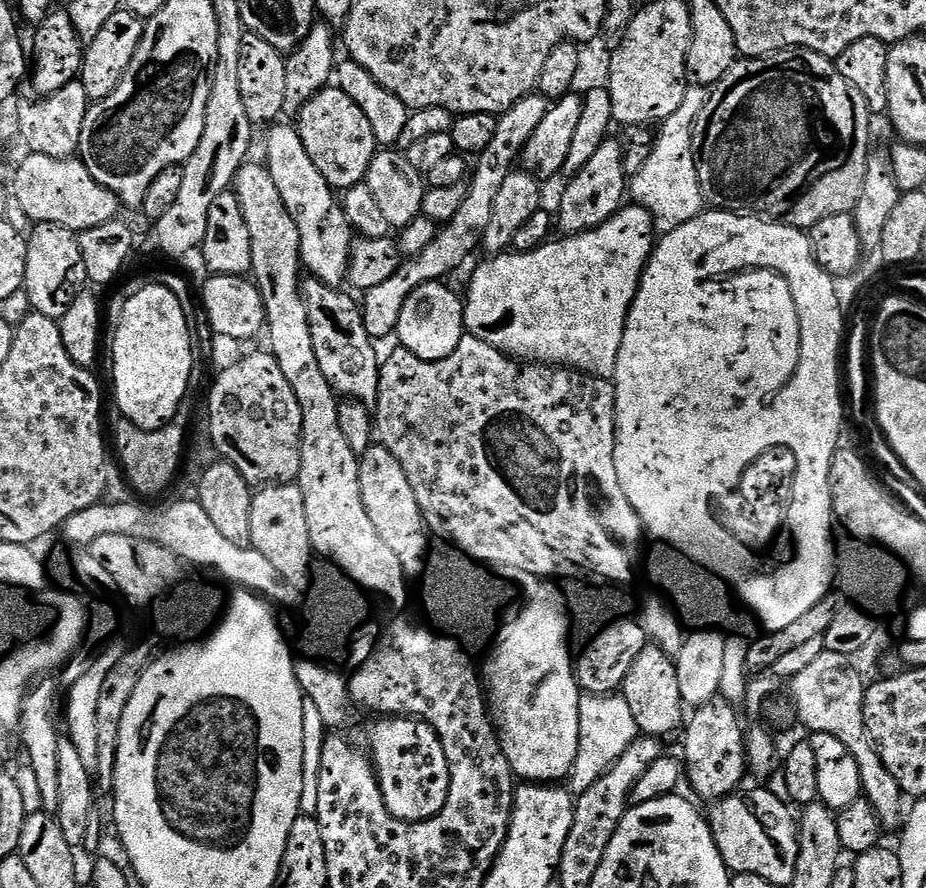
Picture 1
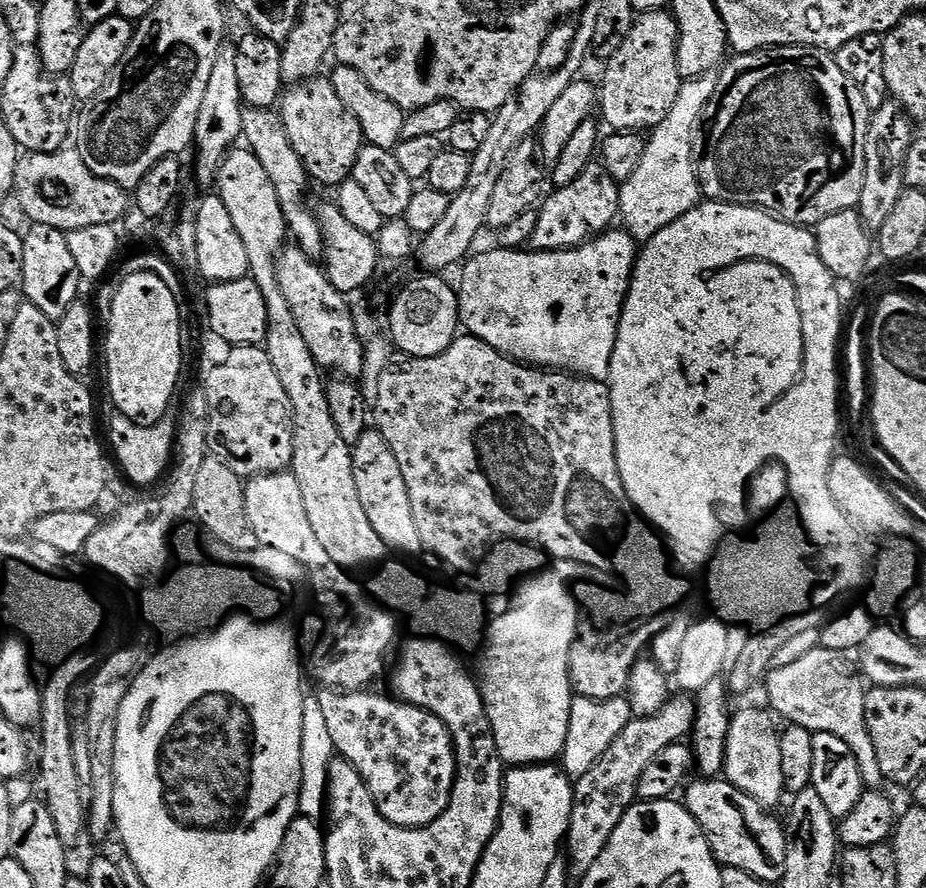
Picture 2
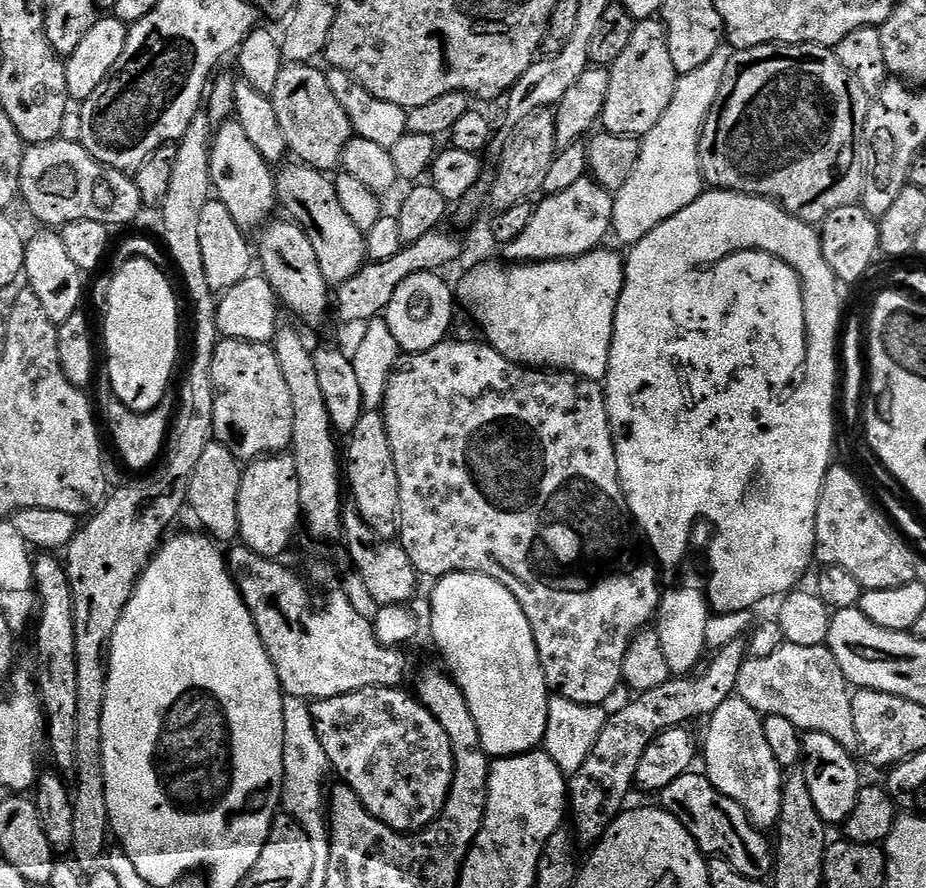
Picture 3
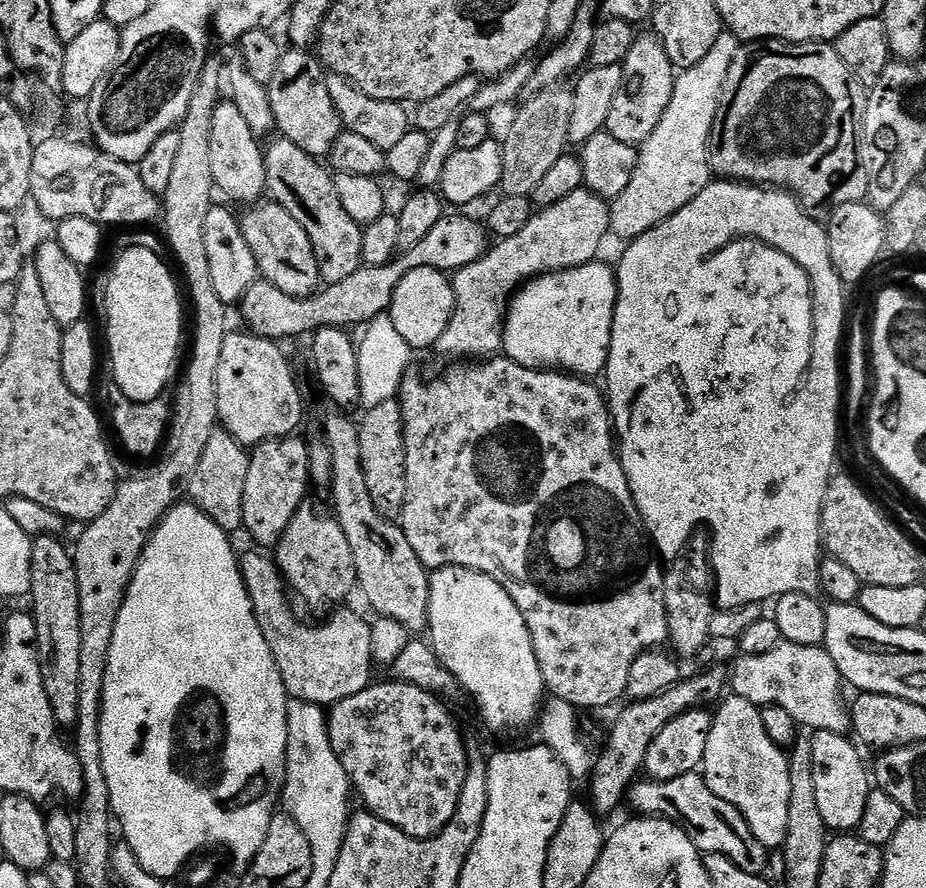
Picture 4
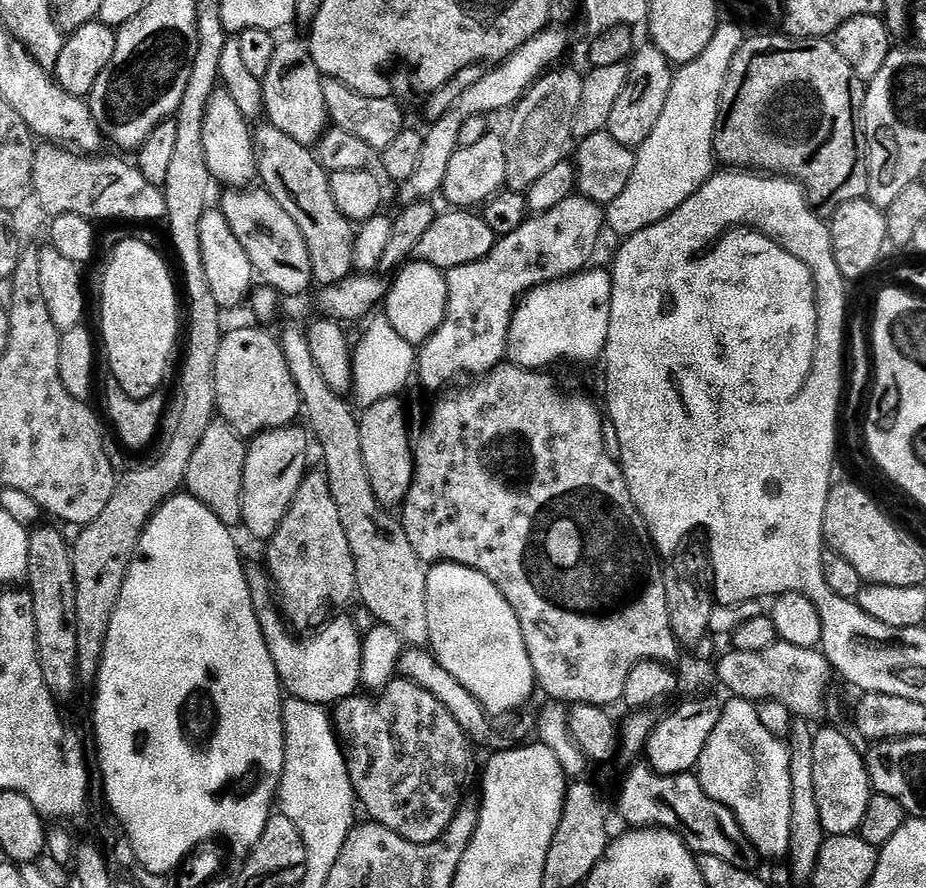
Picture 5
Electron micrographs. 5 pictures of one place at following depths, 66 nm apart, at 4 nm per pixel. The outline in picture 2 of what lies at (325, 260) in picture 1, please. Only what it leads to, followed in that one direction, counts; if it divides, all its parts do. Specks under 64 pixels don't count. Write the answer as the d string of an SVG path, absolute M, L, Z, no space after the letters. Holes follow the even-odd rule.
M245 107L244 110L244 135L247 147L266 166L266 174L270 174L270 182L274 182L274 190L278 190L278 198L282 202L284 216L288 220L288 227L294 233L295 243L300 249L313 258L325 255L326 241L324 230L320 227L317 213L312 212L304 205L304 191L310 185L310 177L304 168L298 150L290 142L290 134L282 122L279 111L271 108Z

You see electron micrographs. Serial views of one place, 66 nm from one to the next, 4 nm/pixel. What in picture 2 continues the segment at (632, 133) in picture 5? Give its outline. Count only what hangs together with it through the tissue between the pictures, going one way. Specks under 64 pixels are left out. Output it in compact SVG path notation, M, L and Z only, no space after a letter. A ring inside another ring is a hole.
M657 10L654 12L646 12L636 17L636 24L633 26L633 29L630 30L629 37L626 38L620 49L617 50L617 53L612 56L611 59L607 61L606 66L608 69L604 72L604 88L602 84L602 91L598 96L598 106L599 109L603 112L604 110L604 120L609 124L609 129L615 130L616 132L630 132L633 130L644 130L640 128L645 128L645 130L651 130L656 128L659 124L663 122L666 118L666 114L670 114L670 110L674 106L676 99L680 94L680 86L682 83L682 77L680 75L680 66L678 64L678 58L676 57L677 48L680 45L680 27L676 24L676 18L671 11L668 10Z

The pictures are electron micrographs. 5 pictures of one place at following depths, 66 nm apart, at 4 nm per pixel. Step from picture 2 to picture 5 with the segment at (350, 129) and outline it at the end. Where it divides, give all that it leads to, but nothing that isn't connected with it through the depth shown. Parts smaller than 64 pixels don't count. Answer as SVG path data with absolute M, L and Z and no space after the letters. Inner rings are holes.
M281 39L276 45L274 56L270 58L270 68L263 78L263 115L282 134L290 134L294 142L315 145L329 127L326 97L322 95L325 77L320 75L318 66L312 60L307 43L300 40Z

